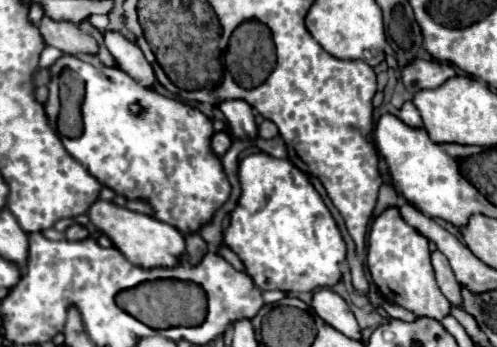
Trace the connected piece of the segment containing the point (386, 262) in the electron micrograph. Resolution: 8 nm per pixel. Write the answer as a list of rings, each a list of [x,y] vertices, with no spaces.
[[[386,209],[380,217],[376,217],[370,237],[368,237],[368,271],[380,289],[382,297],[390,303],[396,303],[418,317],[430,317],[442,321],[450,315],[450,303],[440,295],[438,283],[434,279],[428,239],[412,229],[398,213],[398,209]]]

